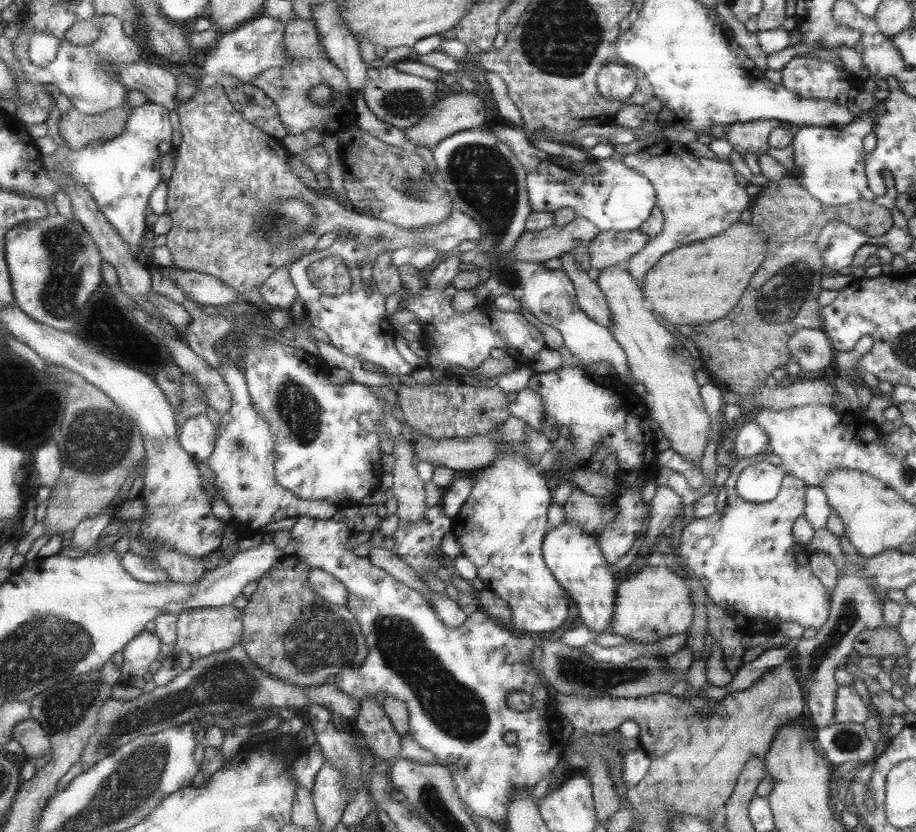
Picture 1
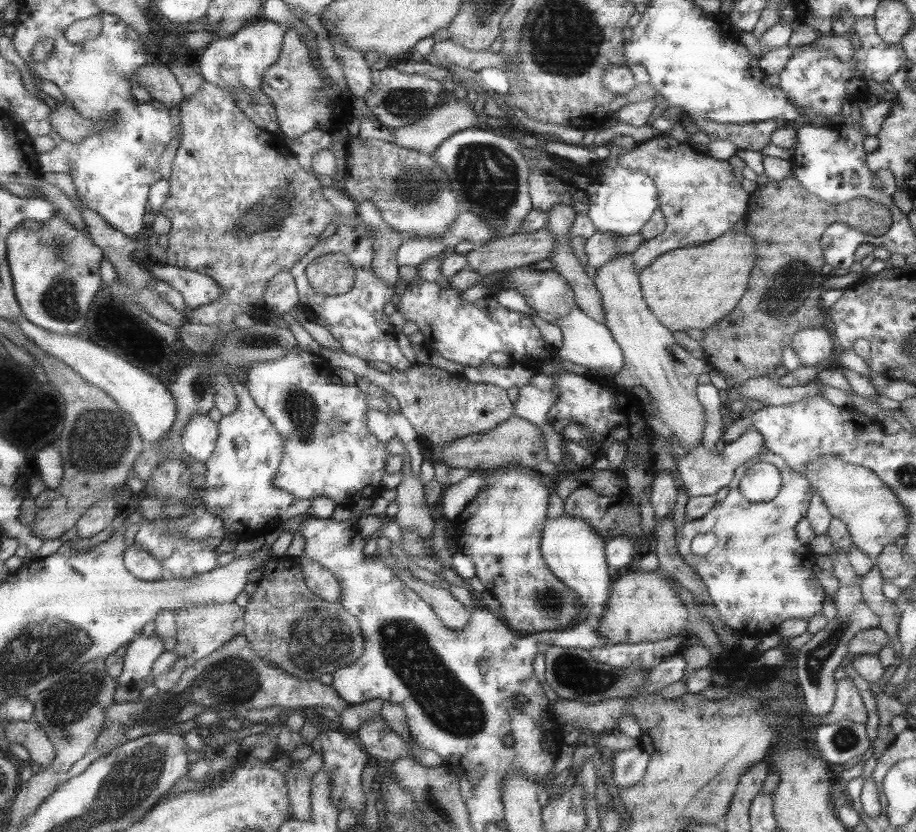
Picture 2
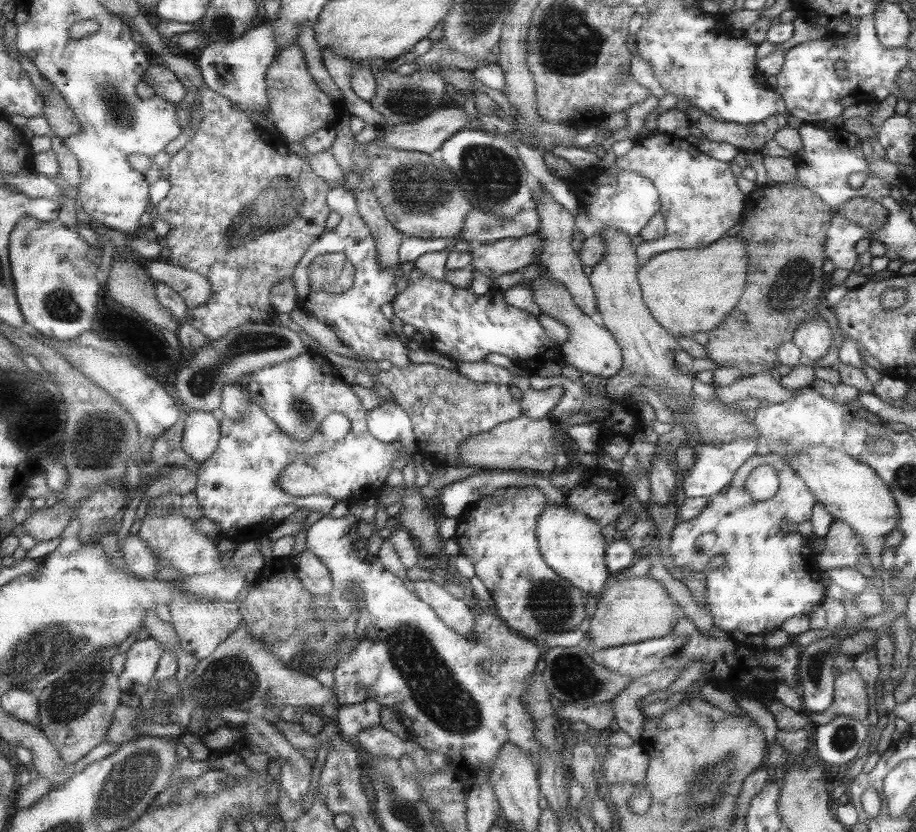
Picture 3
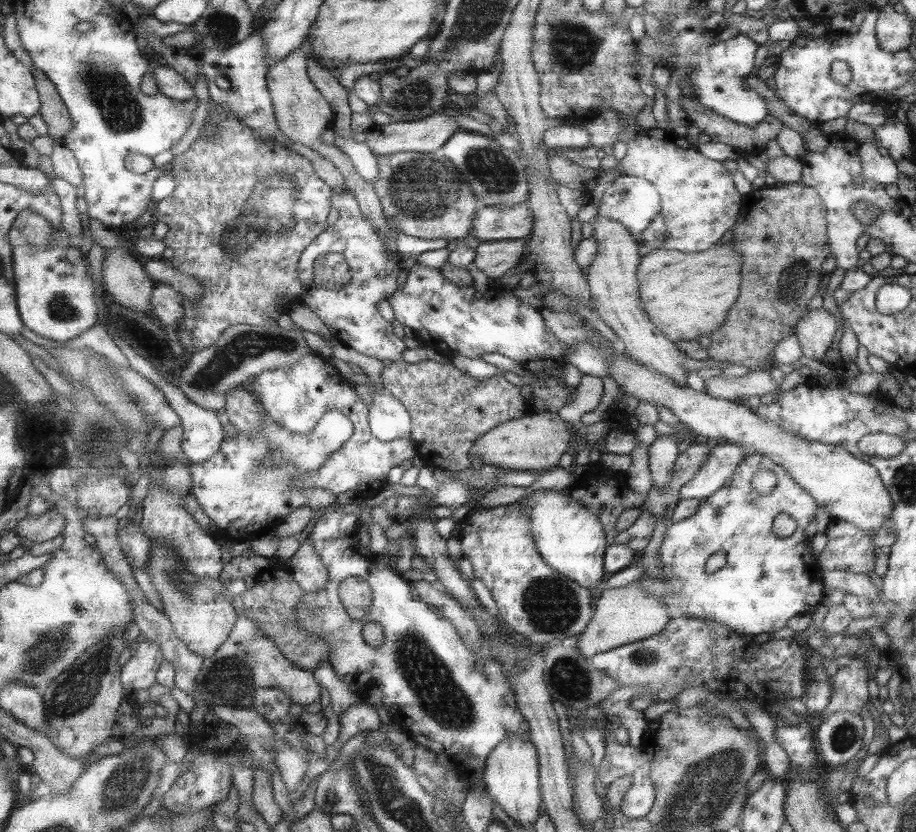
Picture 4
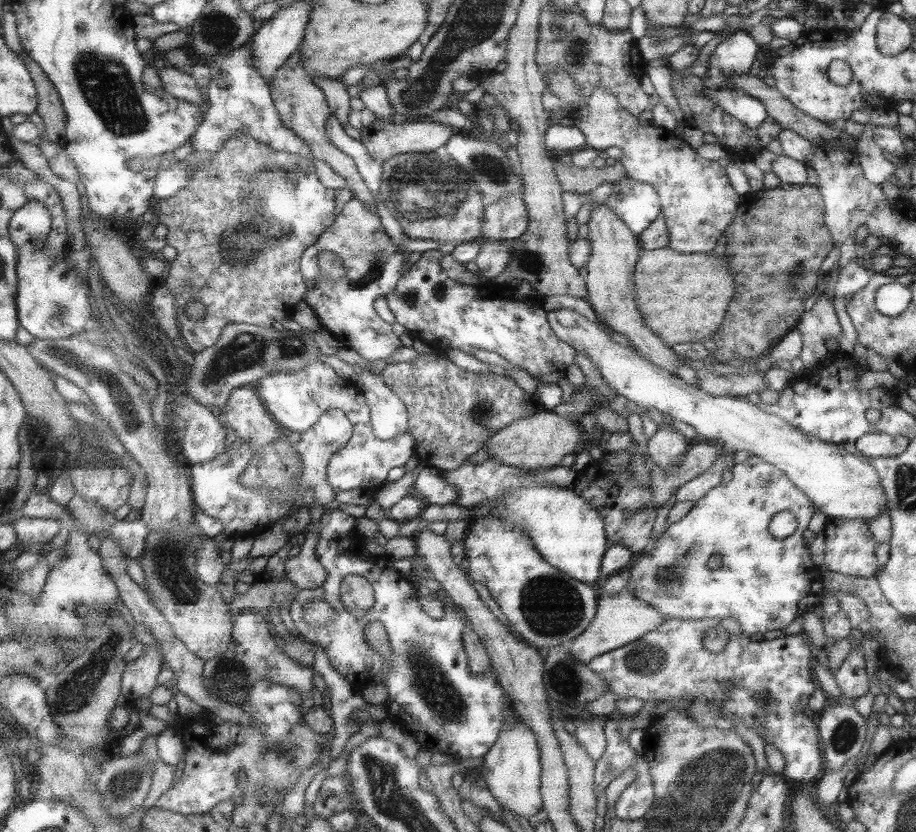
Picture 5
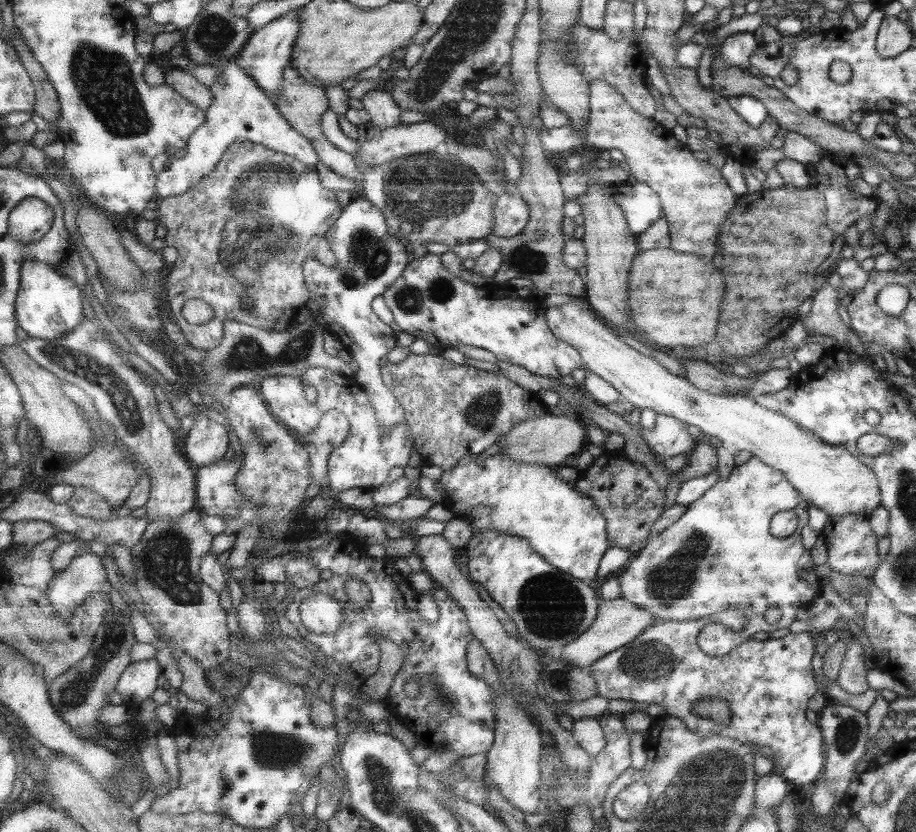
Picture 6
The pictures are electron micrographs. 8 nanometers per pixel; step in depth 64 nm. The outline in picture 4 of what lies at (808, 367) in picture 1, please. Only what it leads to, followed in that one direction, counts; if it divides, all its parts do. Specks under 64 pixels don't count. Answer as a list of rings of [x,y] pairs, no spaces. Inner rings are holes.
[[[811,309],[794,326],[800,352],[805,359],[820,361],[831,344],[837,322],[824,309]]]

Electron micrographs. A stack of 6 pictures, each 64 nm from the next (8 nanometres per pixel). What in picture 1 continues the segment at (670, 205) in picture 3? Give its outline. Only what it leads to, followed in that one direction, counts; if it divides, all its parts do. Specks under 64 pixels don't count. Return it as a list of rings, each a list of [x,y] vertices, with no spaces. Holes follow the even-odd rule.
[[[665,138],[622,157],[621,162],[625,166],[631,167],[631,170],[638,172],[652,184],[655,207],[664,217],[660,234],[649,238],[647,245],[627,261],[627,273],[640,289],[643,277],[663,254],[723,233],[723,230],[738,221],[740,214],[752,200],[744,187],[737,185],[736,172],[729,163],[697,158],[687,150],[685,144],[679,142]]]

